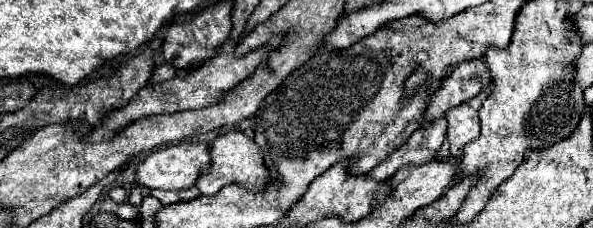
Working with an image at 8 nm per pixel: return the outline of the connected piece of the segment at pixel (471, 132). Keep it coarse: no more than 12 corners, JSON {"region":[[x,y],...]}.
{"region":[[482,87],[480,97],[448,111],[452,157],[460,157],[466,143],[480,135],[478,109],[492,93]]}

